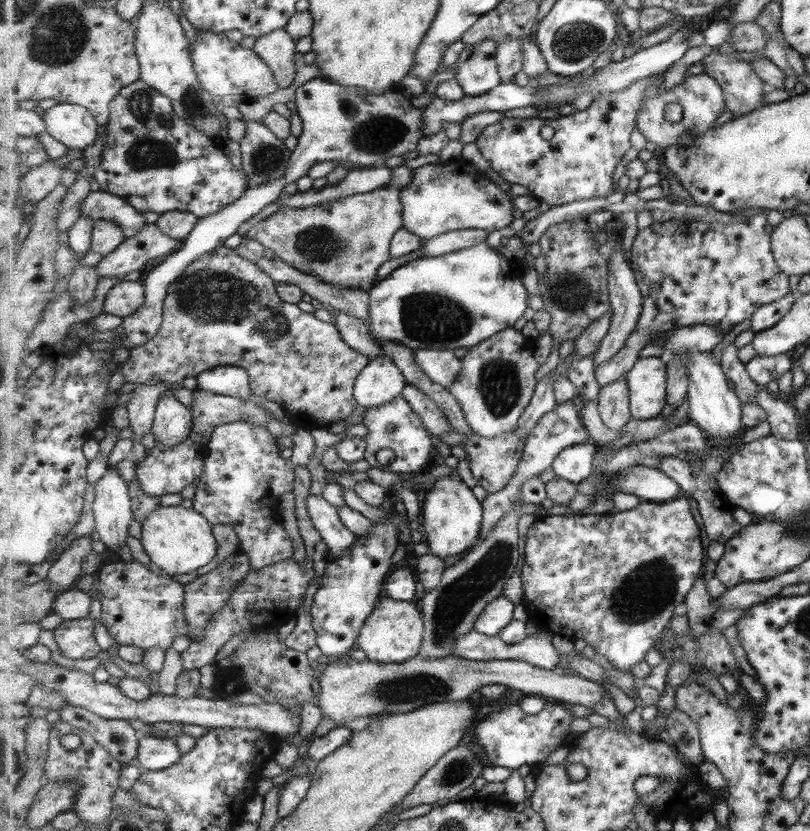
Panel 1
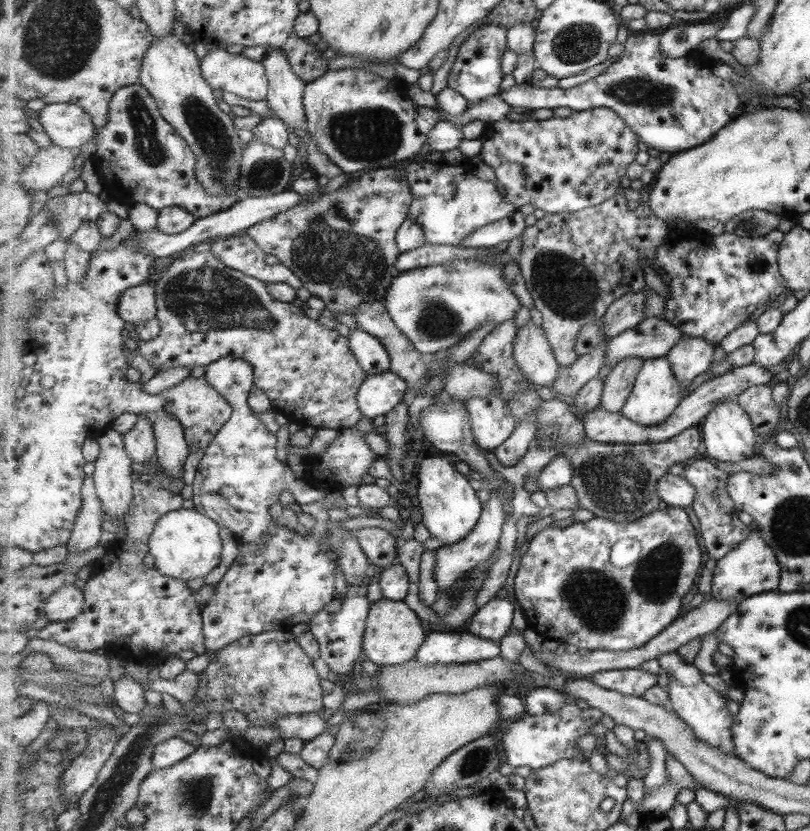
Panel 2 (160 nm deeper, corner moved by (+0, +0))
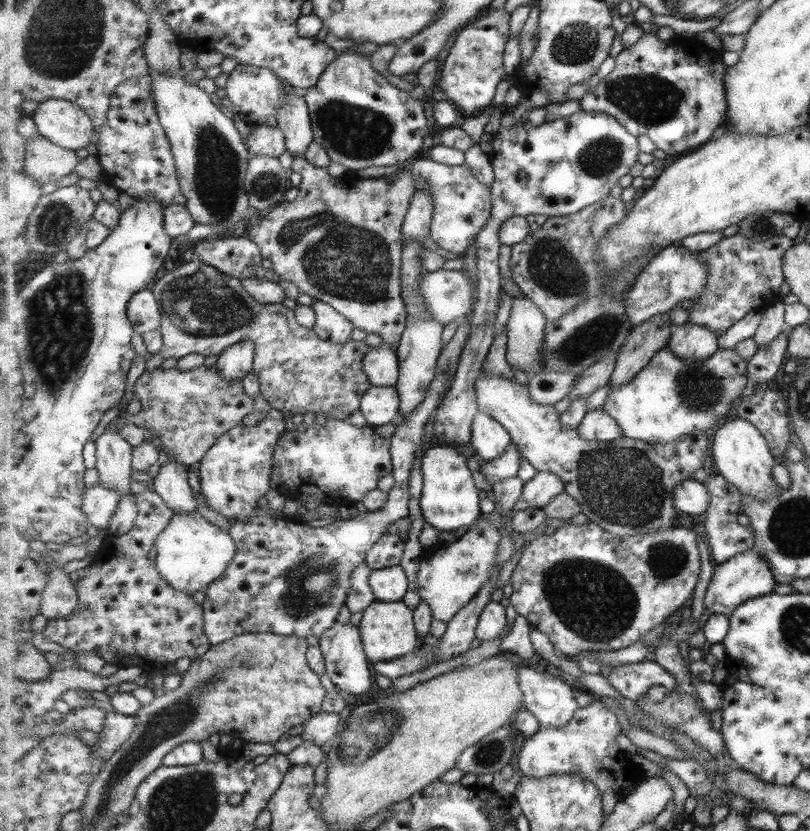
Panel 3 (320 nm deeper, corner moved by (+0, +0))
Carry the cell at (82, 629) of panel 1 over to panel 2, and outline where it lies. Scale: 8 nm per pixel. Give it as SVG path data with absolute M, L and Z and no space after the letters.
M137 479L133 504L124 518L128 535L125 539L111 541L105 547L105 556L94 563L95 574L81 582L86 598L83 612L72 621L49 622L36 635L77 651L95 652L101 648L125 661L142 661L149 656L169 659L184 650L209 655L203 610L196 594L184 580L171 578L156 567L145 565L157 523L165 514L182 509L183 496L180 493L153 488Z

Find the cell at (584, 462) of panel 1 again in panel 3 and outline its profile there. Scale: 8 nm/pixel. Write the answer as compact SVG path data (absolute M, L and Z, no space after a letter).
M538 472L524 483L522 498L529 507L544 511L556 496L565 492L563 479L554 472Z

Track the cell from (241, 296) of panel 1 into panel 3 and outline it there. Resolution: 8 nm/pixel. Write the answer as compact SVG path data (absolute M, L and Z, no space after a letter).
M195 258L187 263L180 262L153 288L156 299L160 301L162 312L162 335L164 347L159 354L163 358L183 358L189 354L220 356L229 346L244 340L256 342L257 351L254 373L259 378L260 394L270 407L291 415L322 412L327 420L345 420L351 424L369 425L362 412L362 401L372 383L365 373L363 362L370 351L365 341L349 339L348 342L335 344L321 340L313 328L297 324L295 312L279 304L261 304L245 290L242 281L217 270Z

